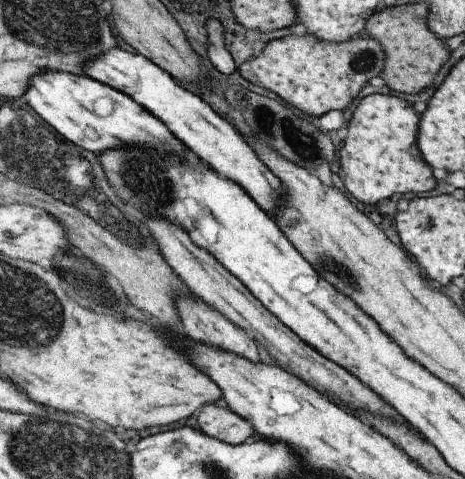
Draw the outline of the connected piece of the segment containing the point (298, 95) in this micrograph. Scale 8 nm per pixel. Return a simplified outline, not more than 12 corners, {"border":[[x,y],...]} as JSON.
{"border":[[370,37],[266,43],[237,68],[313,119],[381,76]]}

